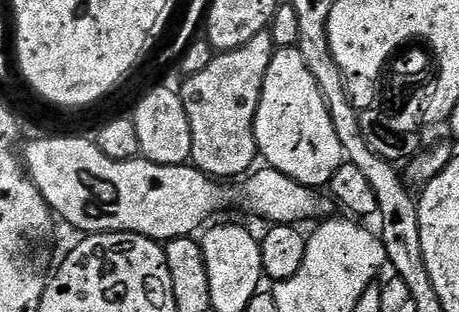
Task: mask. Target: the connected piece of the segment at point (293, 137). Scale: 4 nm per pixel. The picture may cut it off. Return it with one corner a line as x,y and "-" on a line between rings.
298,46
278,48
269,61
269,73
265,73
265,85
261,89
261,101
255,114
255,140
266,166
285,173
306,187
326,188
333,173
337,173
345,161
345,152
341,141
337,141
337,132
333,130
333,121
321,97
321,89
317,81
313,81
313,73
309,73
309,65
305,65
305,57
301,57

